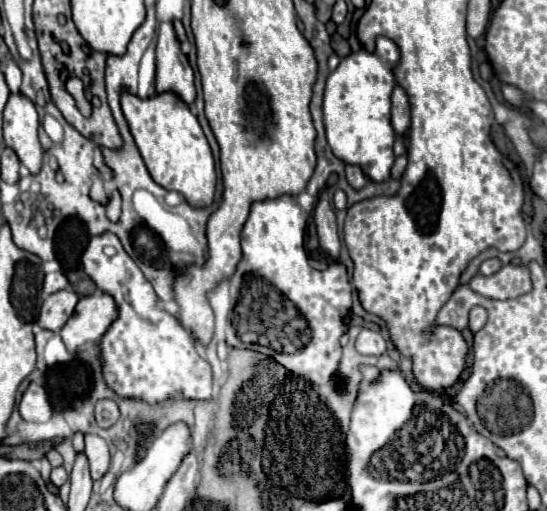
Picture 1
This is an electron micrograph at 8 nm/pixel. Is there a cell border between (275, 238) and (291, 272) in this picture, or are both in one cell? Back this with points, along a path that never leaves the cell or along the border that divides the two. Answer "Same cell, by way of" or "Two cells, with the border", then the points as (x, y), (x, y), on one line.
Same cell, by way of (286, 245), (291, 256), (289, 269)

